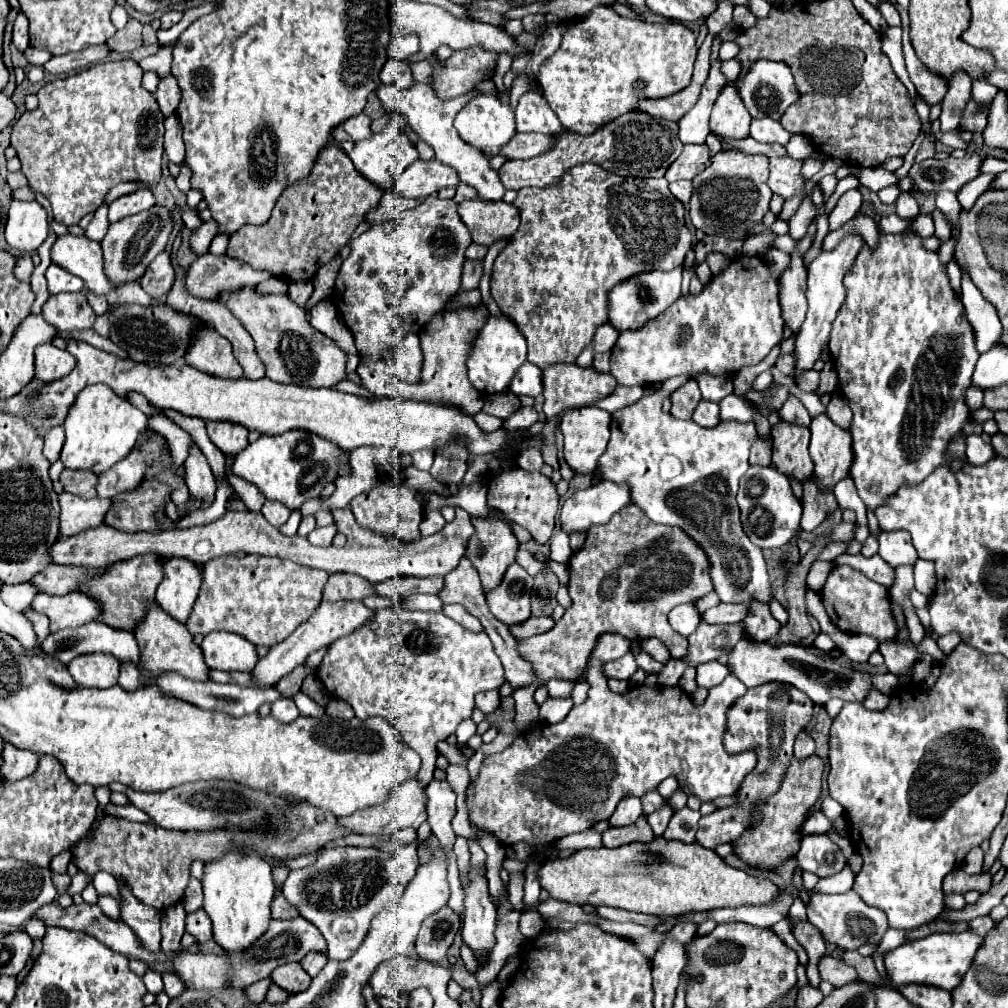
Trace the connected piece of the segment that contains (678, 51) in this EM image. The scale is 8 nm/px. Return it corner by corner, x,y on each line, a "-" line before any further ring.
598,5
586,19
578,19
564,33
560,49
540,66
537,81
544,87
544,97
560,119
562,127
580,135
590,135
616,117
634,111
638,99
662,99
688,87
696,53
696,35
682,23
644,23
640,19
626,19
616,15
608,5

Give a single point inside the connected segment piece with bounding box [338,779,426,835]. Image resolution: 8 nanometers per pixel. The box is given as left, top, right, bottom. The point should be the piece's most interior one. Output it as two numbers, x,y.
407,800

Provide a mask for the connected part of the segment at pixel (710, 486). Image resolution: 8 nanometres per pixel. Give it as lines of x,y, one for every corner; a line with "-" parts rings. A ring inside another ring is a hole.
684,375
669,378
658,391
612,413
612,437
606,453
598,459
598,471
606,479
628,483
632,503
654,523
676,525
704,547
710,559
714,591
722,603
748,603
752,597
770,603
774,591
762,549
752,545
742,531
736,503
738,479
750,467
750,445
758,437
756,425
720,423
706,429
694,421
680,421
662,411
664,398
687,380

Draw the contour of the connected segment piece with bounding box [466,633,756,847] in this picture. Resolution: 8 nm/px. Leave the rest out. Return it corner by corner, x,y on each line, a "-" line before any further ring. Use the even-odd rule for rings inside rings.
604,633
598,639
596,649
592,651
592,659
588,665
588,699
582,705
574,705
568,717
554,727
552,739
544,735
544,731
522,733
516,741
504,749
502,753
488,755
482,761
480,773
474,781
470,781
466,789
466,805
468,805
468,819
480,831
494,835
502,847
512,847
520,841
528,845
542,845
542,843
556,843
564,835
580,833
590,829
594,823
602,819
610,819
616,805
628,797
642,797
648,791
654,791
658,783
666,777
676,777
680,789
686,795
696,795
700,801
708,803
716,797
736,795
744,777
756,767
756,753
742,751
742,753
726,753
722,745
722,735
726,731
726,711
732,701
738,701
748,689
744,683
736,681
736,677
728,675
720,685
712,687
706,703
696,707
688,693
680,687
648,687
638,685
632,687
624,695
616,695
608,689
606,677
602,675
600,667
604,659
598,657
622,657
628,653
630,641
624,637
616,637
614,633
-
574,745
572,761
564,761
568,749

